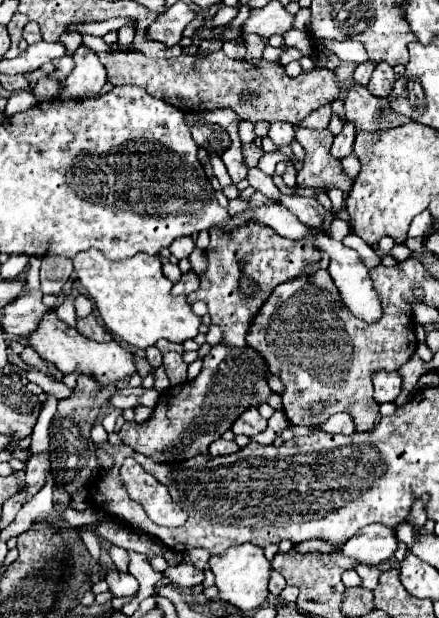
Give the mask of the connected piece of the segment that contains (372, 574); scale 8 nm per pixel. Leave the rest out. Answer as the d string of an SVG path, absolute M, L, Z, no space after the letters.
M386 560L386 562L374 564L374 566L370 566L370 564L360 564L360 566L356 568L356 572L362 576L362 586L368 588L368 590L374 590L376 584L378 584L378 578L380 578L380 574L382 574L382 570L390 570L390 568L392 568L392 562Z

